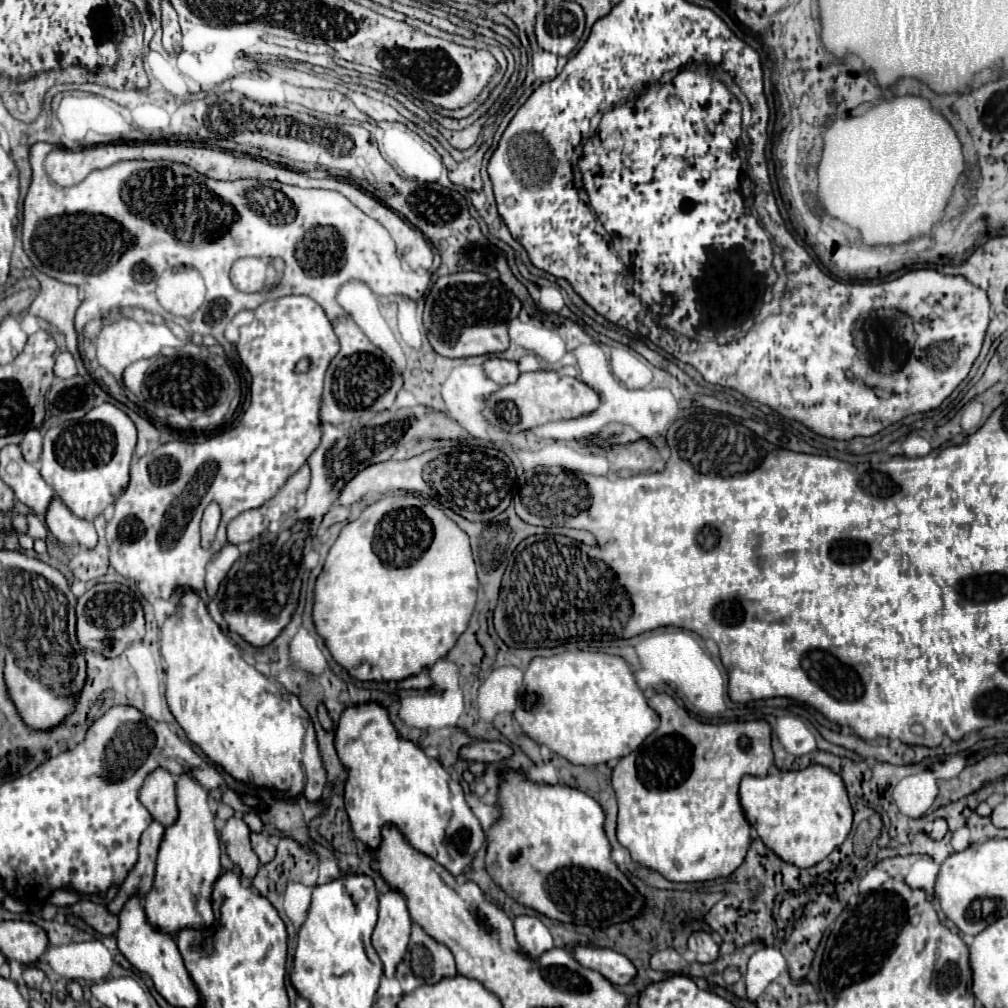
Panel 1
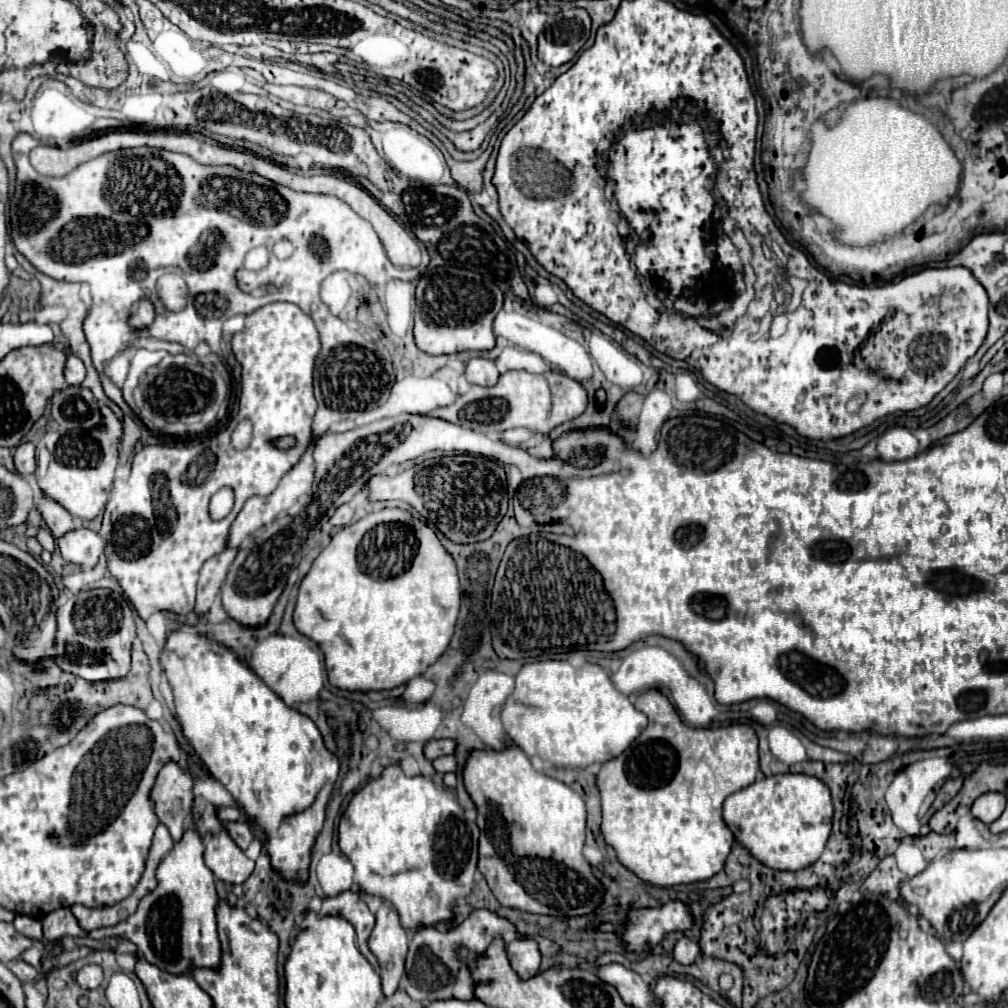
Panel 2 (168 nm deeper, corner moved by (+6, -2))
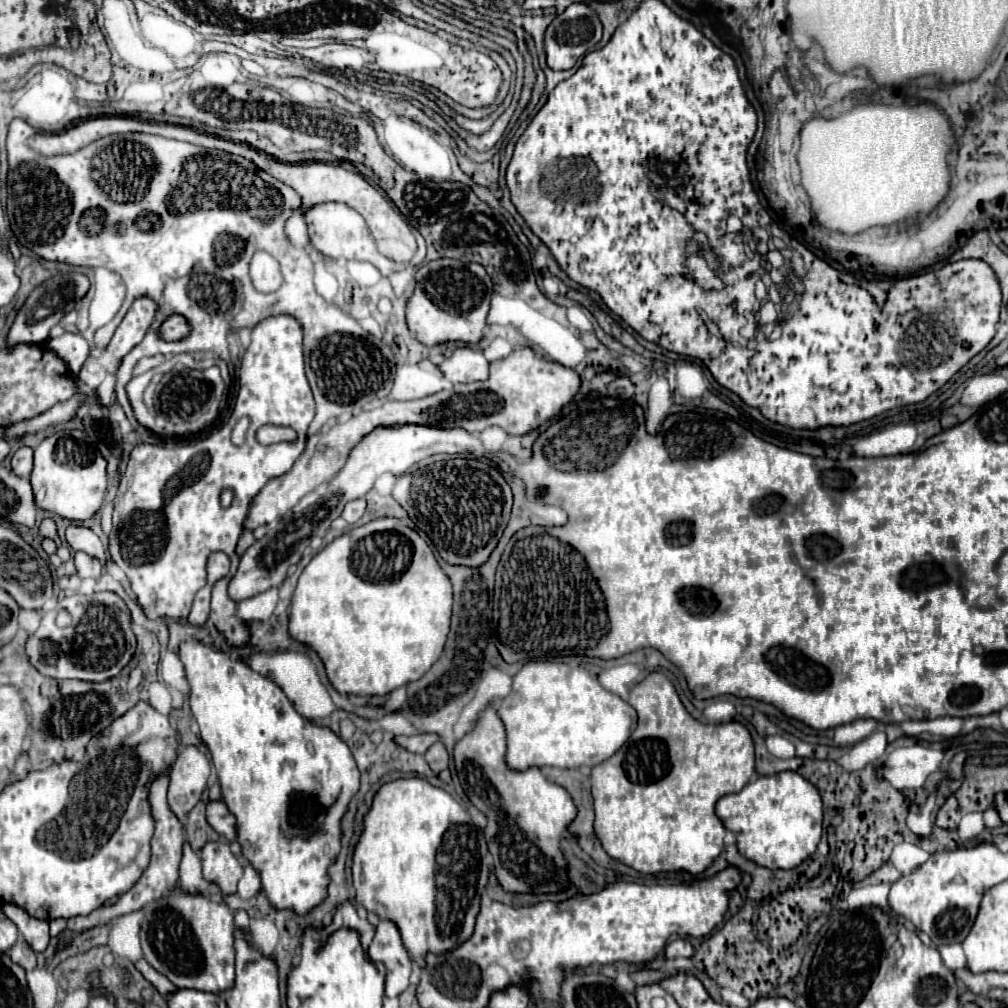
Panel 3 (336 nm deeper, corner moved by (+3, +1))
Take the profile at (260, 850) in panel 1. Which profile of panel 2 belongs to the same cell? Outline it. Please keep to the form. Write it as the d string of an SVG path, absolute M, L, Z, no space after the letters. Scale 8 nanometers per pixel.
M240 819L240 821L234 821L234 823L228 823L228 825L226 825L226 829L228 829L230 837L234 839L234 843L236 843L242 851L246 851L246 849L248 849L248 845L254 841L252 827L248 825L248 821L246 821L246 819Z

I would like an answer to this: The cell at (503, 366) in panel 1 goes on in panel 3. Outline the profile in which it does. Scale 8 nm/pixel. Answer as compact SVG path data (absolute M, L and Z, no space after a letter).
M471 348L453 350L453 354L443 356L443 360L437 364L437 368L453 384L457 384L457 382L469 384L469 382L485 380L489 376L489 362L485 360L483 352L471 350Z

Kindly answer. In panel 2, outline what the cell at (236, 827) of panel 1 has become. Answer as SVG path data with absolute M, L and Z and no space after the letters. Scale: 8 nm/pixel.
M226 829L216 833L214 837L206 837L204 847L206 847L206 853L204 853L206 865L224 883L230 883L230 885L244 883L254 871L254 861L248 859L244 851L238 849L238 845L234 845Z

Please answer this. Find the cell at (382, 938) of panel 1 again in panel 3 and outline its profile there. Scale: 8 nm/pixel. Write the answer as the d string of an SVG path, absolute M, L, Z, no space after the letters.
M381 920L375 928L375 938L367 950L373 962L383 962L387 968L385 976L385 996L395 998L409 986L411 976L411 956L407 954L399 930L393 922Z

